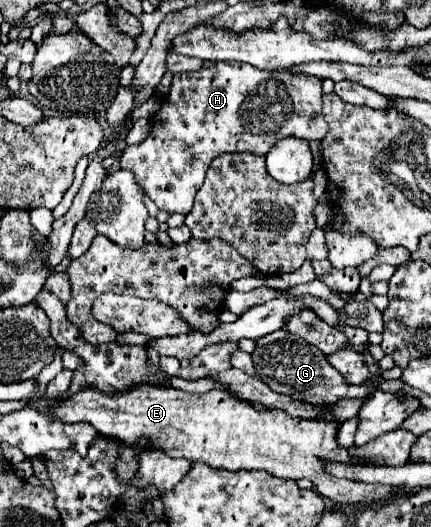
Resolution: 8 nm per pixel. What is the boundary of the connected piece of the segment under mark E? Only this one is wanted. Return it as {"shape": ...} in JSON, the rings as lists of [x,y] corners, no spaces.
{"shape":[[[140,384],[114,394],[84,388],[66,400],[42,396],[28,404],[64,424],[88,422],[100,434],[114,436],[130,446],[140,444],[144,438],[148,448],[162,450],[172,458],[188,458],[224,470],[266,470],[278,478],[290,480],[310,478],[320,496],[342,504],[372,504],[396,492],[396,488],[384,488],[380,484],[354,484],[350,480],[340,480],[328,476],[324,468],[320,468],[320,460],[358,464],[358,460],[348,456],[346,448],[336,446],[338,424],[292,418],[284,410],[256,412],[252,404],[238,400],[224,390],[188,394],[170,386]]]}

